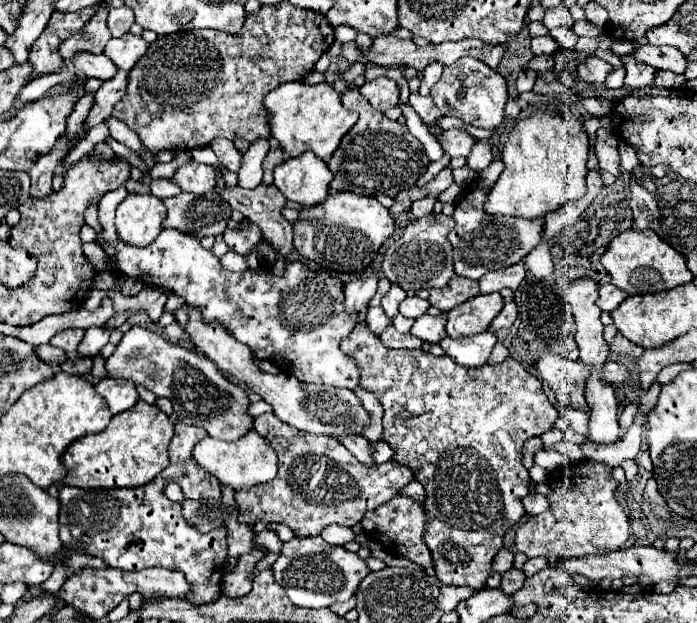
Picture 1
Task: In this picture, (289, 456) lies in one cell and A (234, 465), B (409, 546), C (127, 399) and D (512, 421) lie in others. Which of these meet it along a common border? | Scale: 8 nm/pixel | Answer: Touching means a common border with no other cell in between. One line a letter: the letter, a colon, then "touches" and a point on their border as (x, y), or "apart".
A: touches (276, 456)
B: touches (379, 506)
C: apart
D: touches (406, 466)

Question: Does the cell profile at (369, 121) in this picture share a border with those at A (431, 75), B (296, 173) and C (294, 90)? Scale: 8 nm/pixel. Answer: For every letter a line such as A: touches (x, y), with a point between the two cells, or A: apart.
A: apart
B: touches (332, 177)
C: touches (349, 130)

